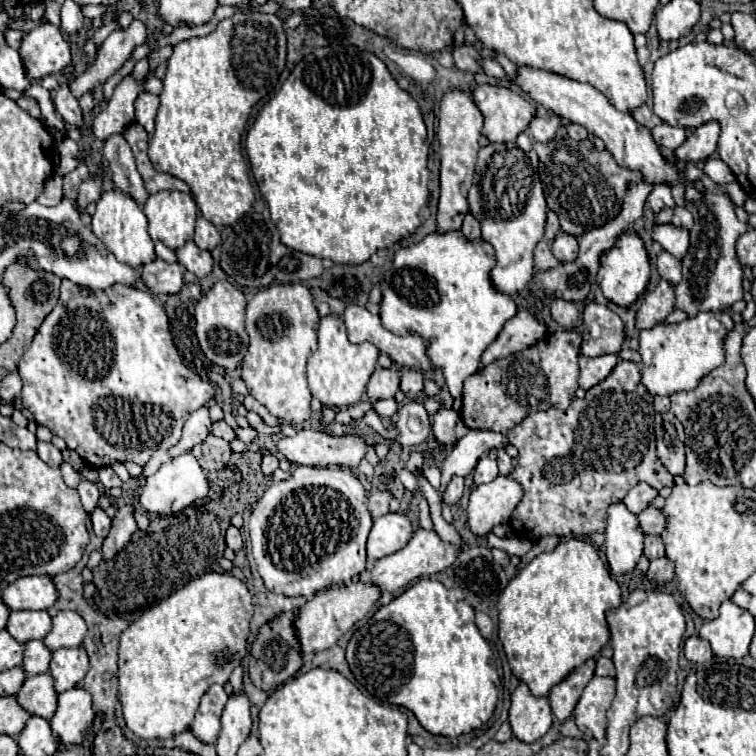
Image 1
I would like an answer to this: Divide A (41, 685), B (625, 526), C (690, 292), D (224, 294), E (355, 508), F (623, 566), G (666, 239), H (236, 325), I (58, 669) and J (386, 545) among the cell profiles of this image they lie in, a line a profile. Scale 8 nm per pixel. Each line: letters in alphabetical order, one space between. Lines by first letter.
A
B F
C
D H
E
G
I
J

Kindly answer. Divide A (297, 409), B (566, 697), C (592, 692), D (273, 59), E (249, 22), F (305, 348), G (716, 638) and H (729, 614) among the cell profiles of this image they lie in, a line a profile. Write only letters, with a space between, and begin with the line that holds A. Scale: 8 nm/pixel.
A F
B
C
D E
G H

